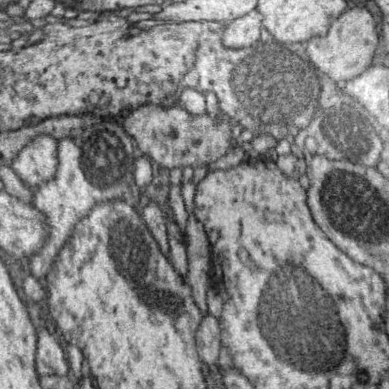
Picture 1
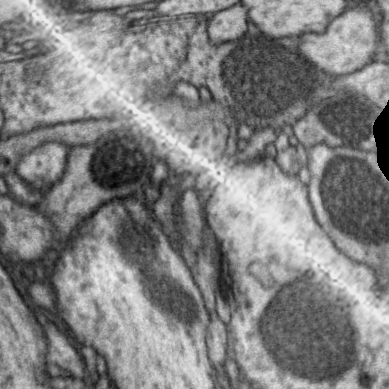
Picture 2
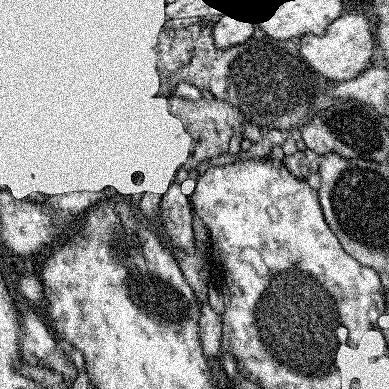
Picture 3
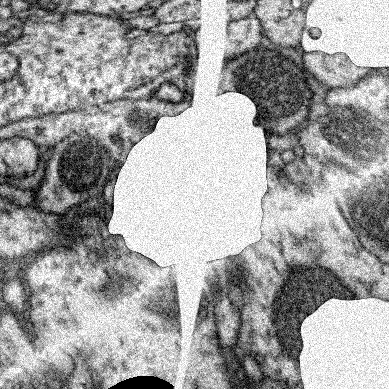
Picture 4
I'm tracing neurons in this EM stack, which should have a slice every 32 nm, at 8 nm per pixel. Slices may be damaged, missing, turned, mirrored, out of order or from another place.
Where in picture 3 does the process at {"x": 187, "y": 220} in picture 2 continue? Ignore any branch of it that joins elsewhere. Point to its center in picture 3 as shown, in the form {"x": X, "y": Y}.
{"x": 177, "y": 213}

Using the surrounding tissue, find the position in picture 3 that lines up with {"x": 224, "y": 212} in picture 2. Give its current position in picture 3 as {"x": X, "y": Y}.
{"x": 211, "y": 202}

